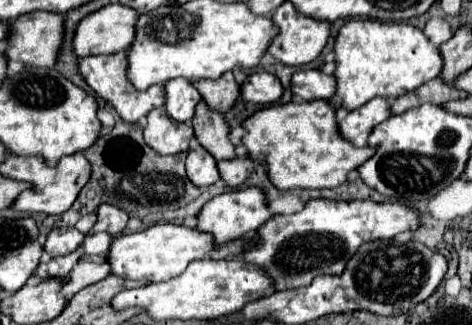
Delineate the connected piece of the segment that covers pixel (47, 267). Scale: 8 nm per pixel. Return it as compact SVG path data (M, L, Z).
M80 248L68 256L58 256L58 258L50 258L48 262L40 264L40 268L36 270L36 274L44 274L44 278L64 278L70 274L72 266L78 262L80 258Z

